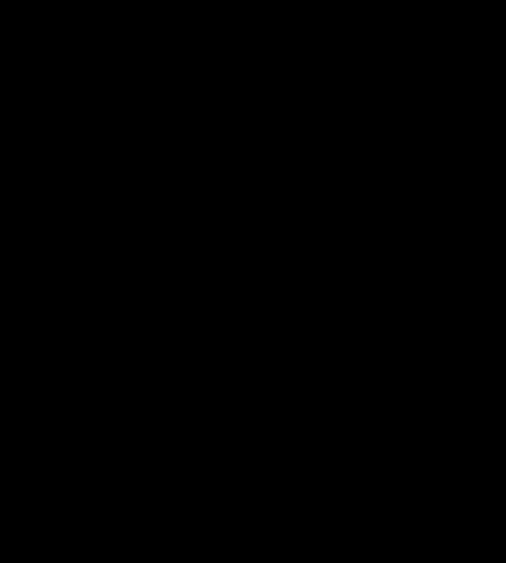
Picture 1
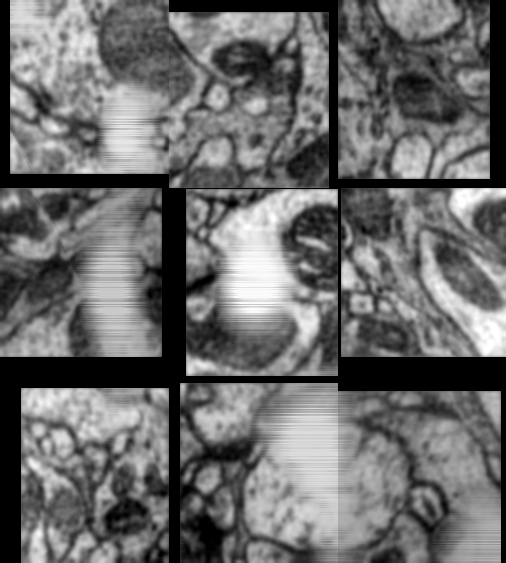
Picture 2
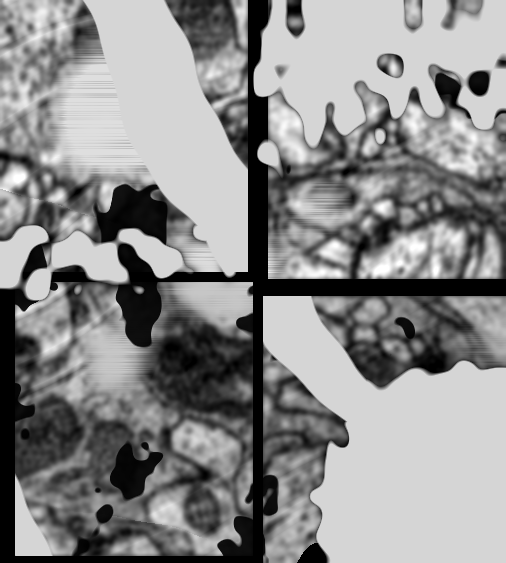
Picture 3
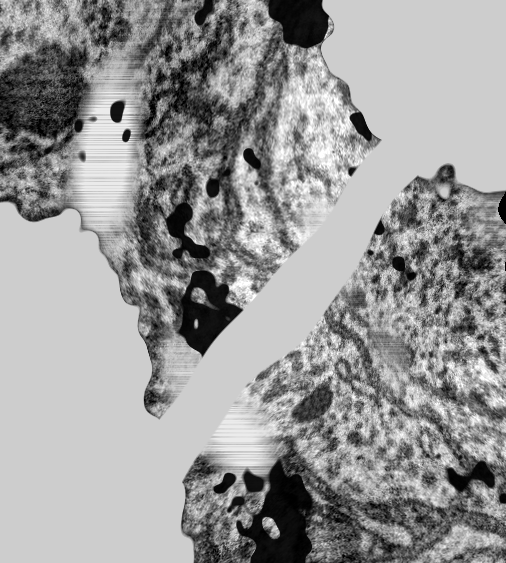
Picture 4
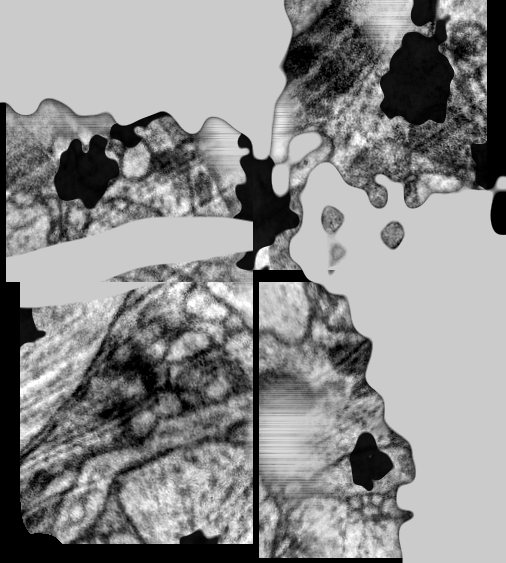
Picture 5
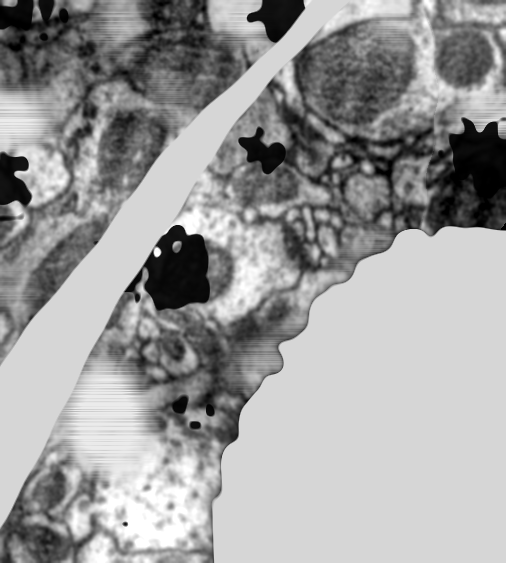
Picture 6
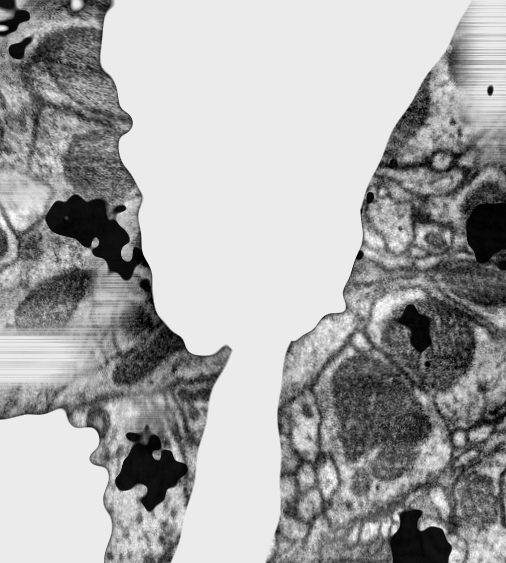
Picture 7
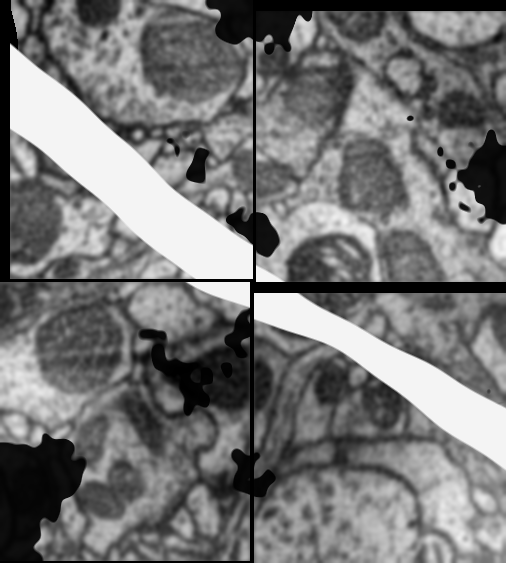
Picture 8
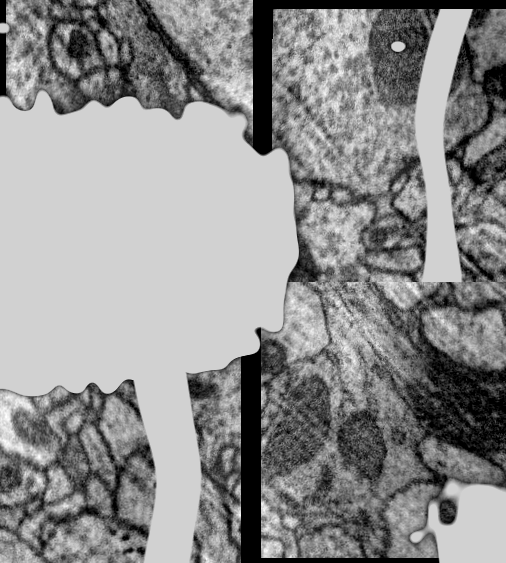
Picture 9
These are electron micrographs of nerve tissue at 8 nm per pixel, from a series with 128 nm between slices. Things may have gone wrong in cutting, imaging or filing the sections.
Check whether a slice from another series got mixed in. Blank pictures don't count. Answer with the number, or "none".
4

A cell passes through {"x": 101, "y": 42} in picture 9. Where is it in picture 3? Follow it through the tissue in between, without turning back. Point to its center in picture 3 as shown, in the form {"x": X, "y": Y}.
{"x": 397, "y": 348}

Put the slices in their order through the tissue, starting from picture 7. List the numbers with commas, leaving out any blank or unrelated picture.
7, 6, 8, 2, 5, 3, 9

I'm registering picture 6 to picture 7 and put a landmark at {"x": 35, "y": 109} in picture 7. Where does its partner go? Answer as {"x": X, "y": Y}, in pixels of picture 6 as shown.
{"x": 84, "y": 93}

